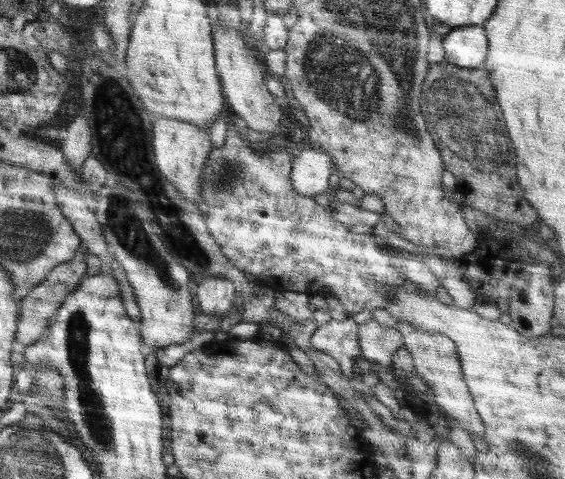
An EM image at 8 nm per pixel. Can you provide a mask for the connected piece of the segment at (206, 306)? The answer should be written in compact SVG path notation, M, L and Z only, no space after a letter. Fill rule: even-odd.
M209 277L197 286L197 302L203 314L224 318L235 300L235 286L225 278Z

